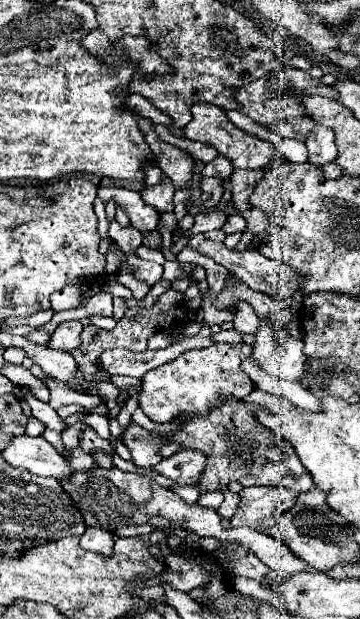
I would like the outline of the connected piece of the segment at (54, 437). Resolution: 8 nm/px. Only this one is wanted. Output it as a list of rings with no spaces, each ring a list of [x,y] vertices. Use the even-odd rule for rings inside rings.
[[[47,428],[47,430],[43,432],[43,438],[45,438],[47,442],[51,442],[51,444],[55,446],[55,450],[57,450],[63,458],[69,458],[69,454],[67,454],[65,448],[63,448],[63,440],[61,440],[61,434],[59,434],[59,432],[53,432],[53,430]]]

